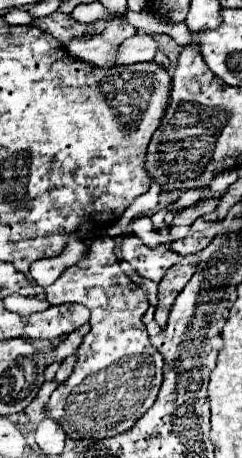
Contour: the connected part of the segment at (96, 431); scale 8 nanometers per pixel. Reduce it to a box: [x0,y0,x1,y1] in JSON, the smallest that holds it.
[45,238,165,440]

